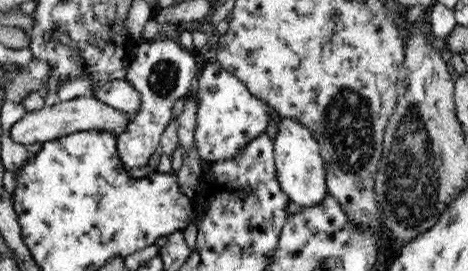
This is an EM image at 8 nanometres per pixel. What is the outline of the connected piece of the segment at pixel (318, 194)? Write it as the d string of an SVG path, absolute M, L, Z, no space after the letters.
M288 117L277 118L277 121L278 132L273 147L278 183L290 201L304 208L317 205L328 194L320 147L304 123Z

